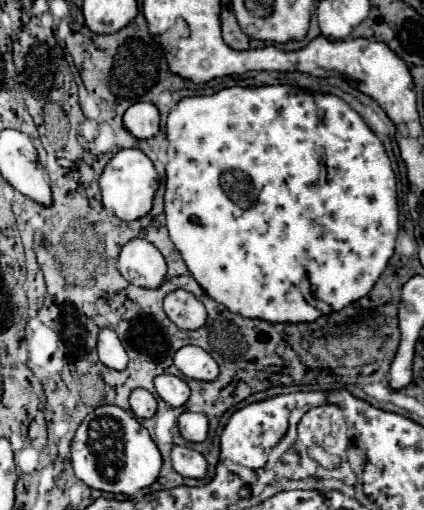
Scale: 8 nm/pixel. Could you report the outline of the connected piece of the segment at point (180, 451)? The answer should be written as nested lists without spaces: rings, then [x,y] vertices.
[[[176,445],[172,449],[172,463],[174,469],[182,475],[182,477],[192,477],[192,479],[204,479],[206,471],[208,471],[208,463],[204,459],[202,453],[190,449],[190,447],[180,447]]]

